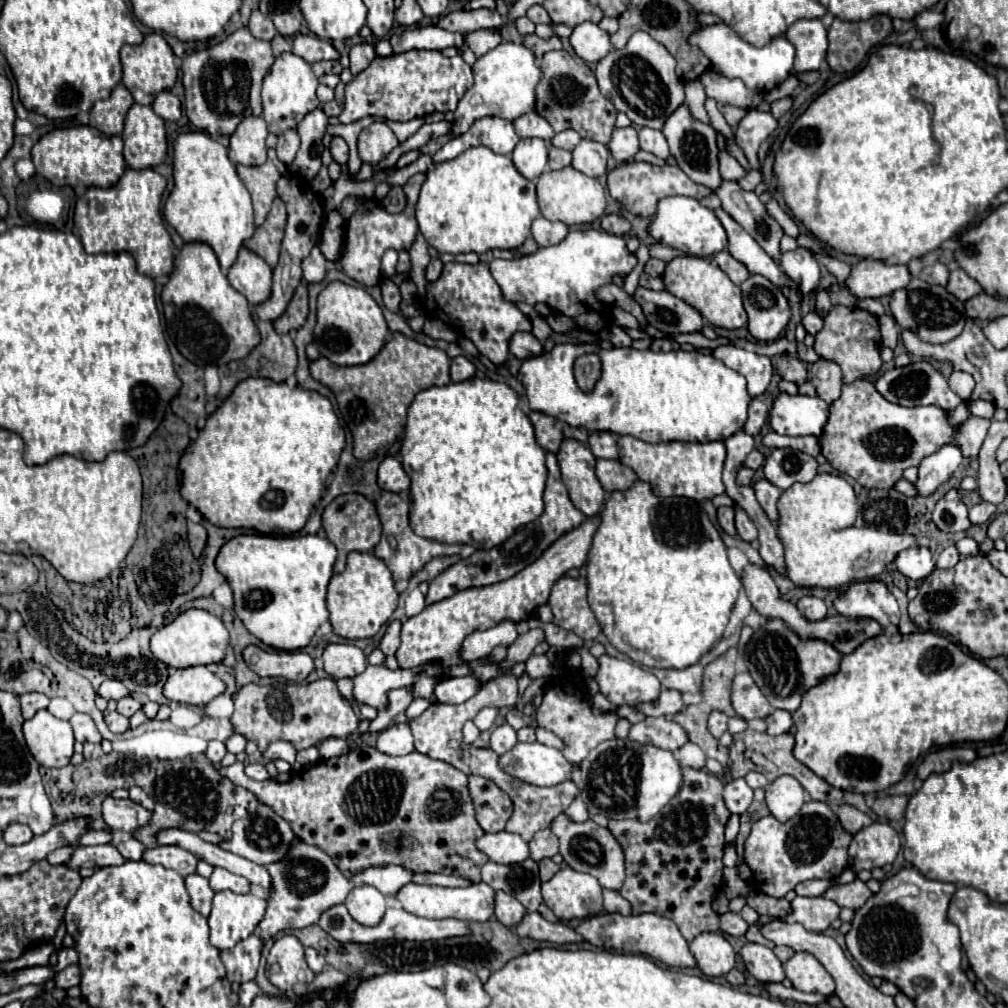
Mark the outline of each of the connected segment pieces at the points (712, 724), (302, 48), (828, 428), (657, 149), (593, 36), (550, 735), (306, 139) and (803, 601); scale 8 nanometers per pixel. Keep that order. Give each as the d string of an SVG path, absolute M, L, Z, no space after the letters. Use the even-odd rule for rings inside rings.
M712 712L710 718L708 718L708 730L712 736L720 738L724 732L726 732L726 722L728 722L728 716L724 712Z
M298 34L294 38L292 52L310 64L320 62L320 60L338 60L340 58L340 52L332 46L330 40L318 40L316 36L304 36L304 34Z
M854 380L850 384L842 386L842 396L830 404L830 418L828 424L824 426L824 432L820 436L820 448L824 458L832 468L836 468L842 474L852 476L858 484L864 488L878 488L878 490L888 490L892 488L904 474L906 468L918 468L920 462L934 454L942 444L958 444L965 458L978 458L978 453L987 435L991 421L984 418L976 418L972 415L960 428L952 430L946 422L946 412L936 408L936 406L914 406L914 408L904 408L898 404L892 404L884 400L874 384L870 380Z
M640 128L640 130L638 130L638 136L640 136L640 148L642 148L642 150L652 152L654 156L664 158L664 160L670 156L668 140L666 140L666 136L664 136L660 130Z
M592 22L578 24L570 36L570 44L584 62L600 62L612 50L608 32Z
M538 728L536 738L538 738L540 744L546 744L546 746L552 746L552 748L558 748L558 750L564 748L564 742L554 732L548 732L546 728Z
M316 108L312 110L308 116L304 116L304 120L298 124L298 136L300 136L300 150L294 158L294 162L288 166L288 170L304 180L312 180L320 166L322 166L322 136L326 134L326 126L328 126L328 118L326 114Z
M804 596L798 600L798 610L808 618L808 620L822 620L826 616L826 604L822 598L816 596Z

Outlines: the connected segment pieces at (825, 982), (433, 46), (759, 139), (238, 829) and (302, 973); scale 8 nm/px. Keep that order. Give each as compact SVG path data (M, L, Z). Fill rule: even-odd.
M796 952L784 964L786 978L792 982L796 990L802 992L818 992L818 994L834 994L834 980L824 970L824 966L806 952Z
M436 26L406 30L402 34L394 34L390 38L394 52L408 52L408 50L442 50L448 46L460 48L464 44L462 34L454 34Z
M748 110L748 114L740 120L736 130L736 144L744 150L750 166L760 169L758 149L760 144L776 130L778 122L772 114L760 110Z
M258 804L256 812L242 818L242 820L236 820L234 826L232 826L232 838L228 840L228 850L238 854L238 856L244 856L256 864L262 864L262 866L268 866L276 860L282 860L286 854L288 854L288 848L292 848L292 840L294 840L294 832L290 828L290 824L278 816L272 808L268 808L266 804Z
M286 934L274 942L268 954L266 976L284 992L292 990L300 982L306 984L312 978L310 968L304 962L304 948L296 936Z

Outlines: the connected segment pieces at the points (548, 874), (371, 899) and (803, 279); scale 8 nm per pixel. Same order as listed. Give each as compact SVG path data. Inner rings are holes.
M550 858L540 860L540 880L542 880L542 882L548 882L558 870L560 870L560 866L556 866Z
M358 886L346 898L346 908L350 916L362 926L376 926L384 918L386 898L372 886Z
M796 248L794 252L782 254L780 266L792 280L800 284L800 290L804 294L816 290L820 280L820 264L806 248Z

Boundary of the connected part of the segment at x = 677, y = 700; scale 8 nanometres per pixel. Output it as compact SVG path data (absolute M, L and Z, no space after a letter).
M662 690L662 694L658 696L658 700L650 702L650 704L640 704L638 710L644 712L646 716L674 716L676 712L682 712L686 708L682 694L676 690Z

